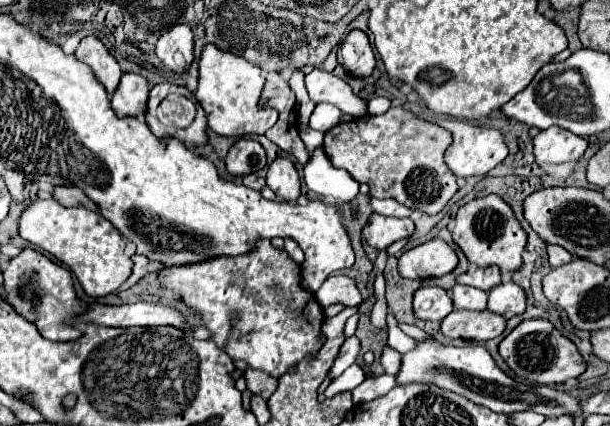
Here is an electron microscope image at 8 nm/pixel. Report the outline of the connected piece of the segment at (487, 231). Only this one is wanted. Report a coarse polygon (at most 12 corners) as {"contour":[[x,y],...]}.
{"contour":[[499,195],[465,203],[453,241],[473,267],[509,279],[527,233]]}

